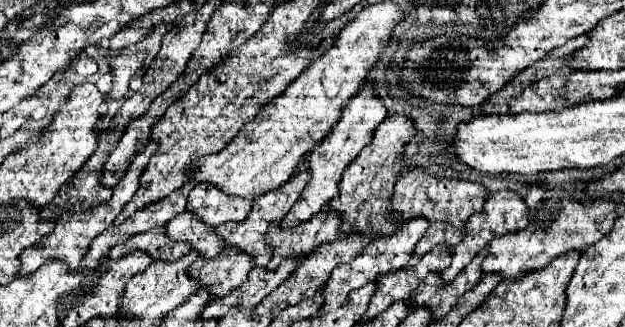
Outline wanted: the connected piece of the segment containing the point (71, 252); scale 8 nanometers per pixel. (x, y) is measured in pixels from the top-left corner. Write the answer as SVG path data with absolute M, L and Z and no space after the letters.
M147 144L145 152L141 152L141 154L135 156L135 160L133 160L131 166L127 168L125 176L119 180L117 188L113 188L113 196L111 196L109 204L103 204L101 208L93 208L93 212L81 212L81 216L61 216L61 220L57 220L57 226L55 226L55 230L53 230L49 236L45 236L39 244L35 244L35 246L27 248L25 252L21 252L21 256L19 256L21 264L19 264L17 276L19 276L19 278L21 278L21 276L27 276L27 274L35 272L39 266L43 266L43 264L49 262L49 260L63 260L69 270L77 268L77 264L81 262L81 256L87 252L87 246L91 244L93 236L99 236L103 230L107 230L107 228L113 224L113 220L119 216L119 212L123 210L123 206L125 206L125 204L133 198L133 194L137 192L137 188L139 188L139 176L141 176L141 172L143 172L143 168L145 168L149 156L153 154L153 148L155 148L155 144Z

